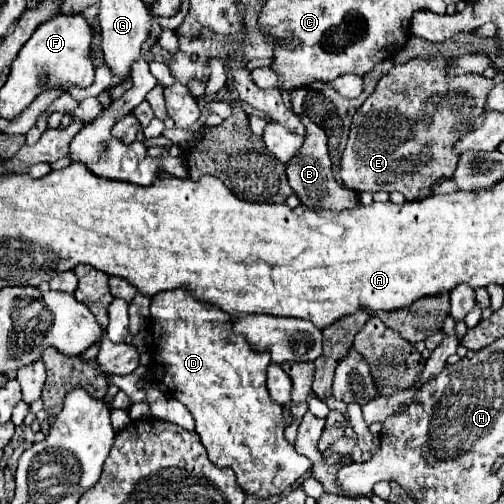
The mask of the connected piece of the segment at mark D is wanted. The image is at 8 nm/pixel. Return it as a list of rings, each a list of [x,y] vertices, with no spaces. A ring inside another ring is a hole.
[[[177,288],[177,290],[171,290],[171,292],[159,292],[155,298],[151,298],[151,318],[149,318],[149,326],[152,332],[152,336],[155,342],[155,354],[153,354],[153,380],[165,388],[169,388],[167,392],[177,398],[181,404],[187,406],[187,410],[193,414],[195,418],[195,432],[201,436],[201,442],[209,454],[209,460],[217,466],[217,468],[231,468],[237,476],[237,484],[241,486],[241,490],[245,494],[251,494],[255,496],[257,500],[265,500],[269,496],[277,496],[277,494],[283,494],[287,490],[291,490],[301,478],[303,474],[311,468],[311,462],[309,458],[303,458],[301,454],[295,452],[295,446],[291,442],[285,440],[285,418],[283,418],[283,406],[277,404],[269,392],[267,392],[267,386],[265,386],[265,374],[267,374],[267,366],[271,364],[271,356],[267,350],[263,352],[257,352],[257,350],[251,350],[249,342],[241,336],[241,334],[235,334],[233,332],[233,326],[231,326],[231,316],[223,310],[219,310],[217,306],[211,306],[207,302],[201,302],[197,300],[187,288]]]

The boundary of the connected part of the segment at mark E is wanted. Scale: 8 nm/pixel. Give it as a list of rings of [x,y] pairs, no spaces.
[[[449,58],[411,60],[407,64],[395,64],[385,76],[381,76],[375,92],[361,104],[351,122],[351,134],[341,160],[341,180],[345,188],[357,192],[397,190],[407,200],[415,200],[421,190],[431,188],[443,178],[453,178],[459,158],[451,154],[451,146],[467,130],[473,130],[477,116],[483,112],[493,80],[483,78],[481,74],[465,74],[449,82],[445,80],[445,68],[449,62]]]

